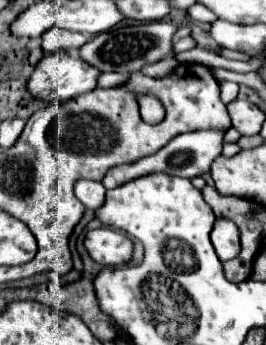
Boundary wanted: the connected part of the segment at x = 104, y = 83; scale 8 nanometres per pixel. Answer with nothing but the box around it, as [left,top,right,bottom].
[98,73,128,87]

